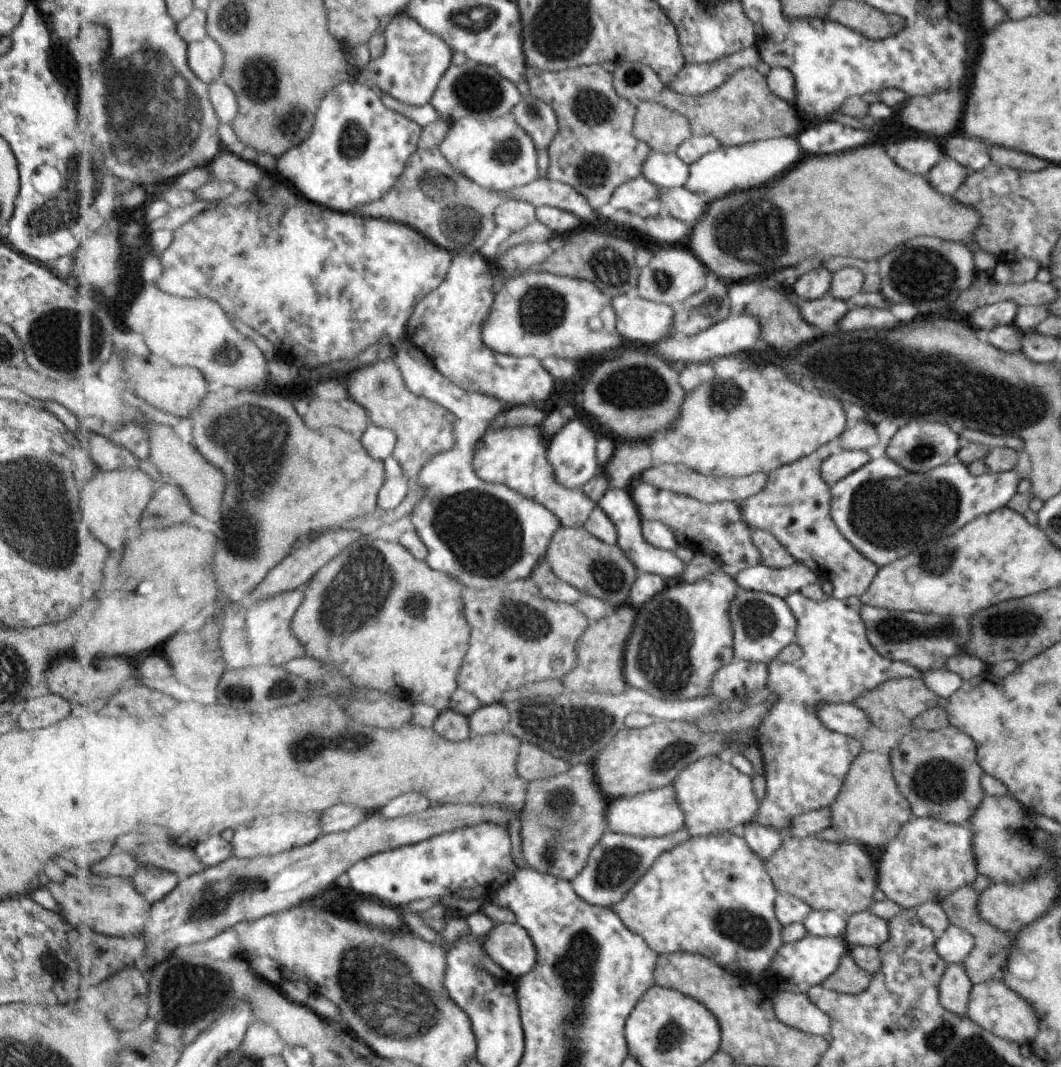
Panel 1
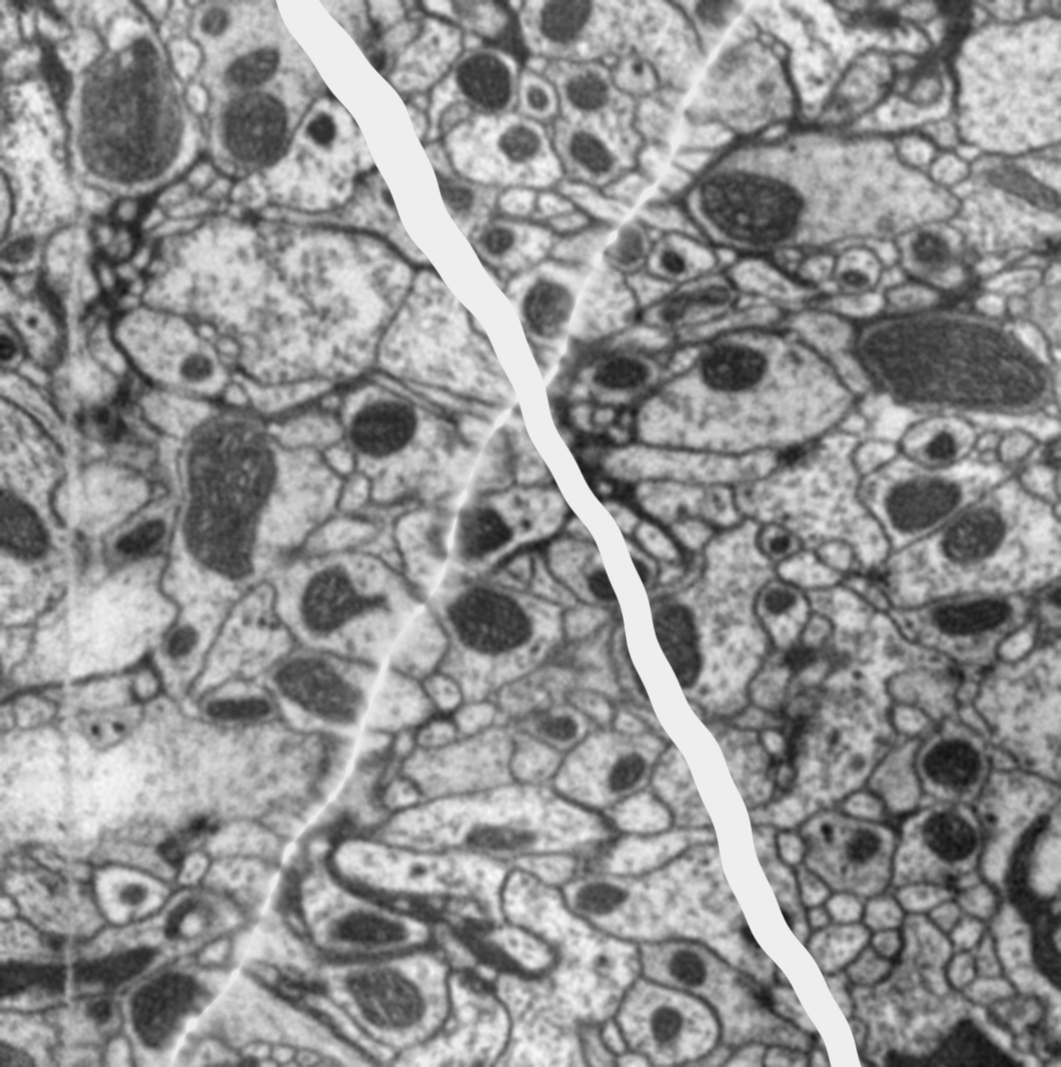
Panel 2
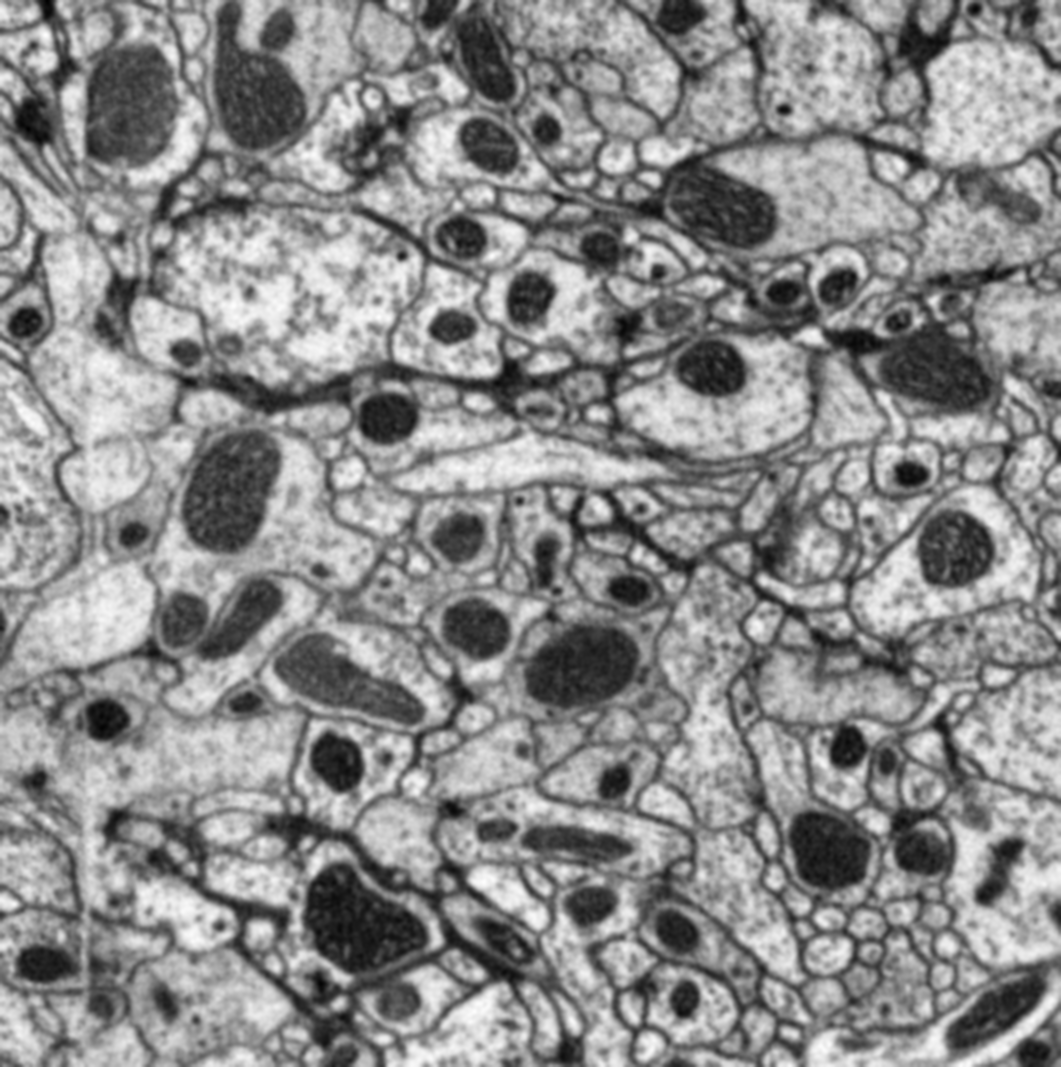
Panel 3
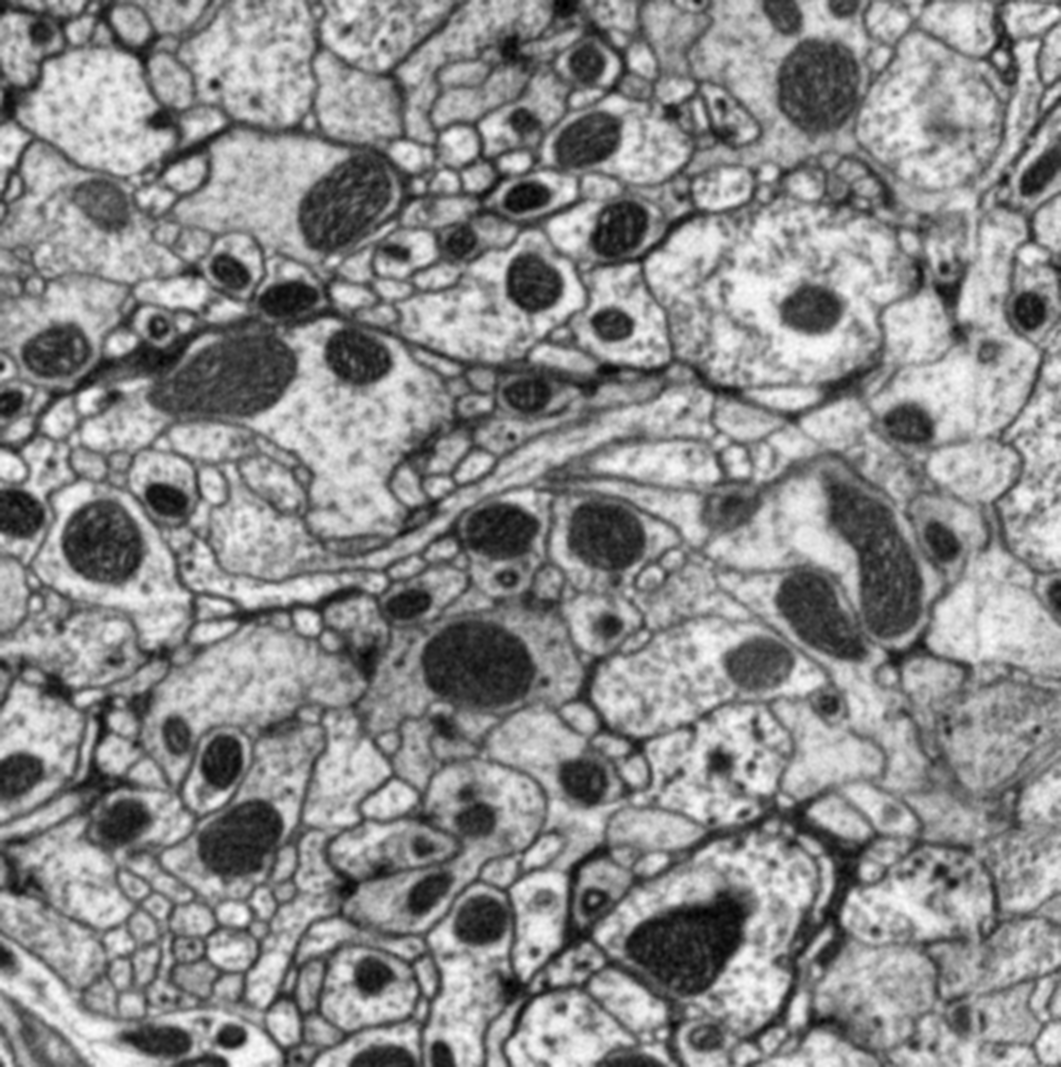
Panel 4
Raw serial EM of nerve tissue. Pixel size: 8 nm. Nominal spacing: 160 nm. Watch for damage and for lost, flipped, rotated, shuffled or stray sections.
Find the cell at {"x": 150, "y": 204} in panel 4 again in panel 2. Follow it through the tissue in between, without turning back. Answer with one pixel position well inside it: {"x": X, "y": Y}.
{"x": 949, "y": 170}

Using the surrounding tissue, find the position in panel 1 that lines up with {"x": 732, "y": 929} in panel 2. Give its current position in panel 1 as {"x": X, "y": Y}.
{"x": 744, "y": 927}

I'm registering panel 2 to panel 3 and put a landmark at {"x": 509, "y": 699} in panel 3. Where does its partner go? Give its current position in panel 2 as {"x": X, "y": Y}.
{"x": 501, "y": 699}

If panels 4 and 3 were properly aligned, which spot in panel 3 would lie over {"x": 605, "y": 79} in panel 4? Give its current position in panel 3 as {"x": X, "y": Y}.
{"x": 455, "y": 79}

